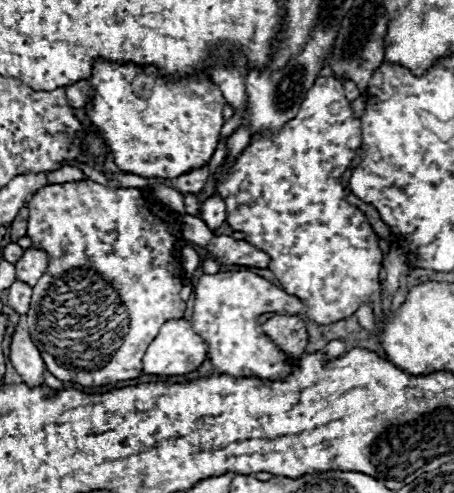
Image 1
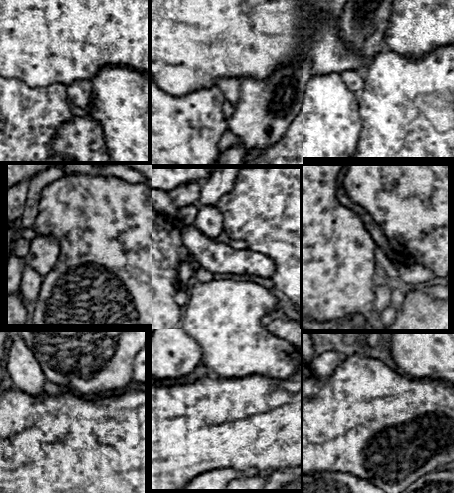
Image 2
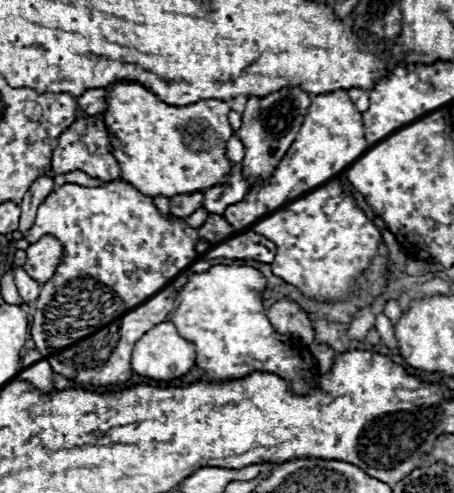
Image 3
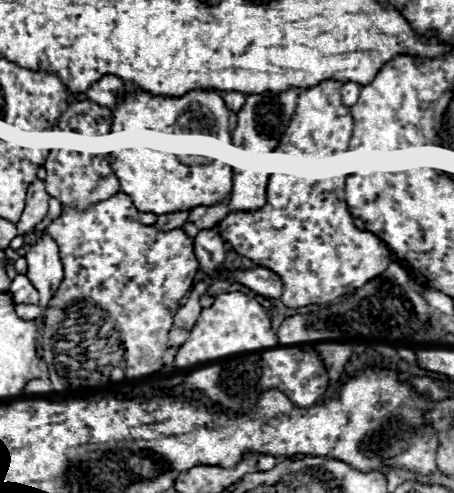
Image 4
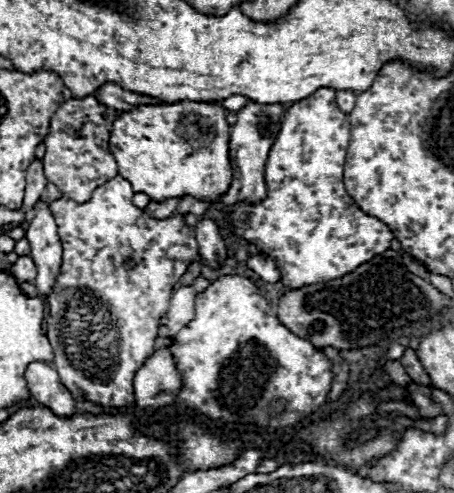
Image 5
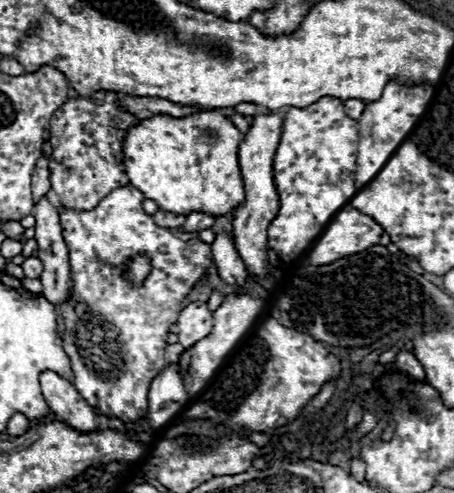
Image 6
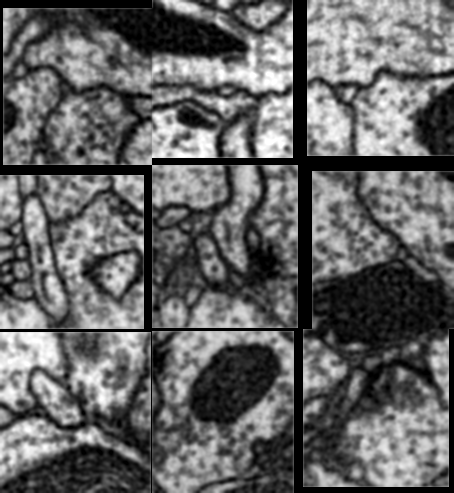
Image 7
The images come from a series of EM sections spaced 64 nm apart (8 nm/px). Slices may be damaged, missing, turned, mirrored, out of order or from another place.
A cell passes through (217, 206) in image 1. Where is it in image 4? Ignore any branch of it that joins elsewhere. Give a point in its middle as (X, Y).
(209, 244)

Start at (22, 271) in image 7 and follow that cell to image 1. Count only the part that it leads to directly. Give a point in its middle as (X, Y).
(19, 296)

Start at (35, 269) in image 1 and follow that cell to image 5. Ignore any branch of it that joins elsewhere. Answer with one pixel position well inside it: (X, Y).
(46, 246)

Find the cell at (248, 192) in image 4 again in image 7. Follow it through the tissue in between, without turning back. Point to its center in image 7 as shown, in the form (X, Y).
(228, 229)

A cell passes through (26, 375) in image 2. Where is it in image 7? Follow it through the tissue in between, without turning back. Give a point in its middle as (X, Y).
(63, 409)

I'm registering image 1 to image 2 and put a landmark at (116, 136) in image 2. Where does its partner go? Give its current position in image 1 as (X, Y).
(119, 140)

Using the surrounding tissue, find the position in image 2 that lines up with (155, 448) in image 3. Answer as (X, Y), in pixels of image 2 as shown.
(156, 450)

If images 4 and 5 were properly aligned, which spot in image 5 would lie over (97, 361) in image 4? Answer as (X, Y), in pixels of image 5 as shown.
(95, 337)

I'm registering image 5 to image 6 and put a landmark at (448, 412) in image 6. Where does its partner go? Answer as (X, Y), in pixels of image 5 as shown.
(453, 416)

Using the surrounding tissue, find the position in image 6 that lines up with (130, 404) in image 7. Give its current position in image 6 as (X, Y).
(146, 410)

